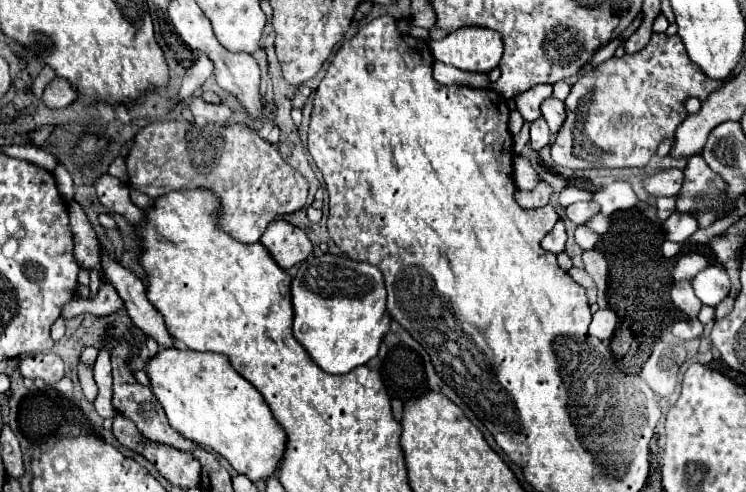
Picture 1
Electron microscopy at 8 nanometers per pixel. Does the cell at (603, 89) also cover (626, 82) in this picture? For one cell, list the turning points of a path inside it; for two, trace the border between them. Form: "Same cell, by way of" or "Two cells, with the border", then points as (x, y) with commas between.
Same cell, by way of (633, 94)

